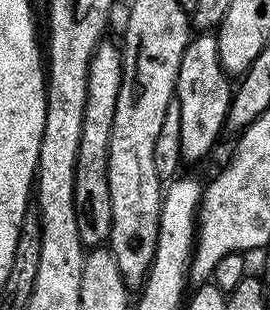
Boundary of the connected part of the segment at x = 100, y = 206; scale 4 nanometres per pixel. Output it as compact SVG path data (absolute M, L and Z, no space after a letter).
M102 41L91 56L87 72L87 112L83 112L83 136L79 136L79 156L75 164L75 216L79 220L79 240L86 248L104 247L111 232L109 149L111 124L115 124L115 100L119 100L123 53L122 47L115 43Z

